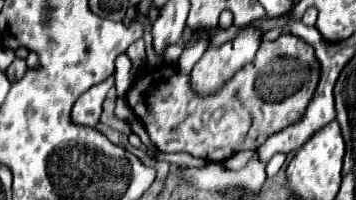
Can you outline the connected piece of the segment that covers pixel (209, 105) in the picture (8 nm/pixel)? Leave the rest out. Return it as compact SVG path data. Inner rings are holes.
M284 34L274 42L262 42L256 58L210 96L194 92L188 74L180 74L174 66L164 64L142 70L126 92L126 102L134 116L144 124L156 150L164 154L182 150L206 162L222 162L240 150L256 150L272 134L300 122L314 96L318 80L320 62L316 60L314 50L310 50L298 36ZM300 68L304 68L304 72L298 72ZM240 106L244 106L252 118L242 140L240 136L230 136L228 120L222 120L226 112L236 112Z

